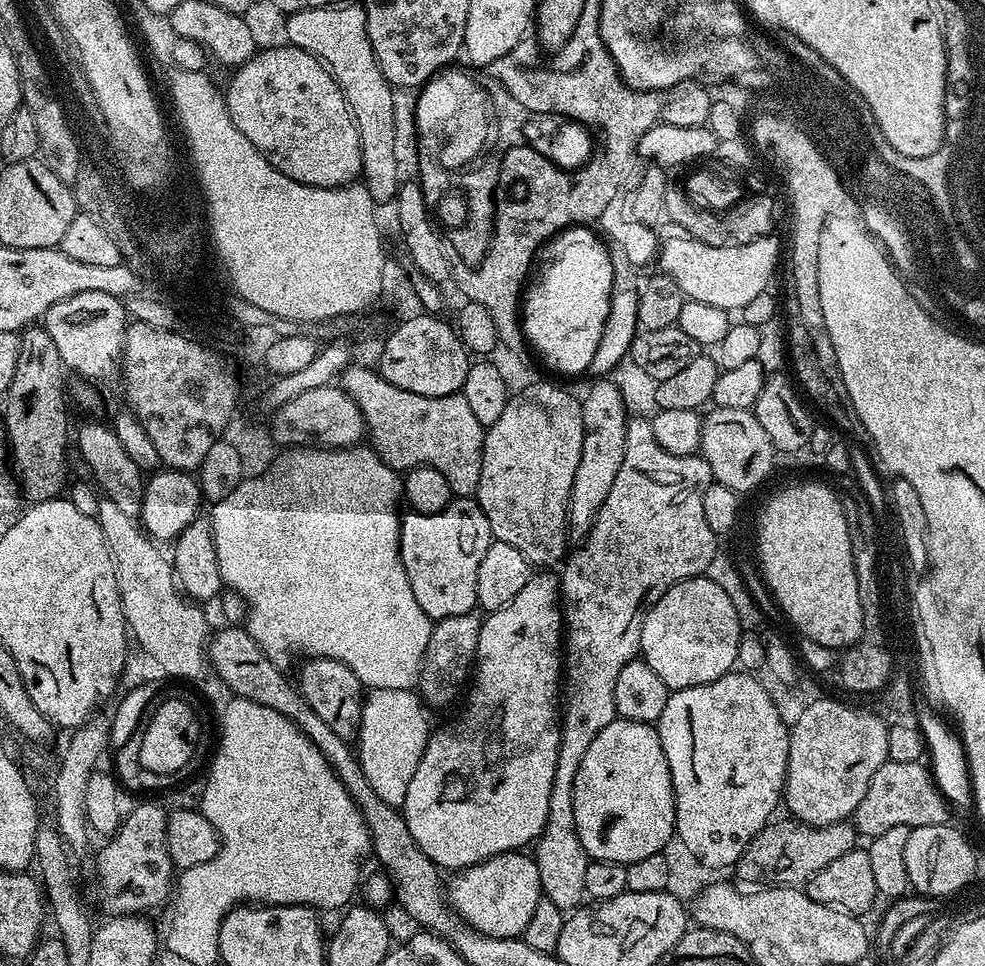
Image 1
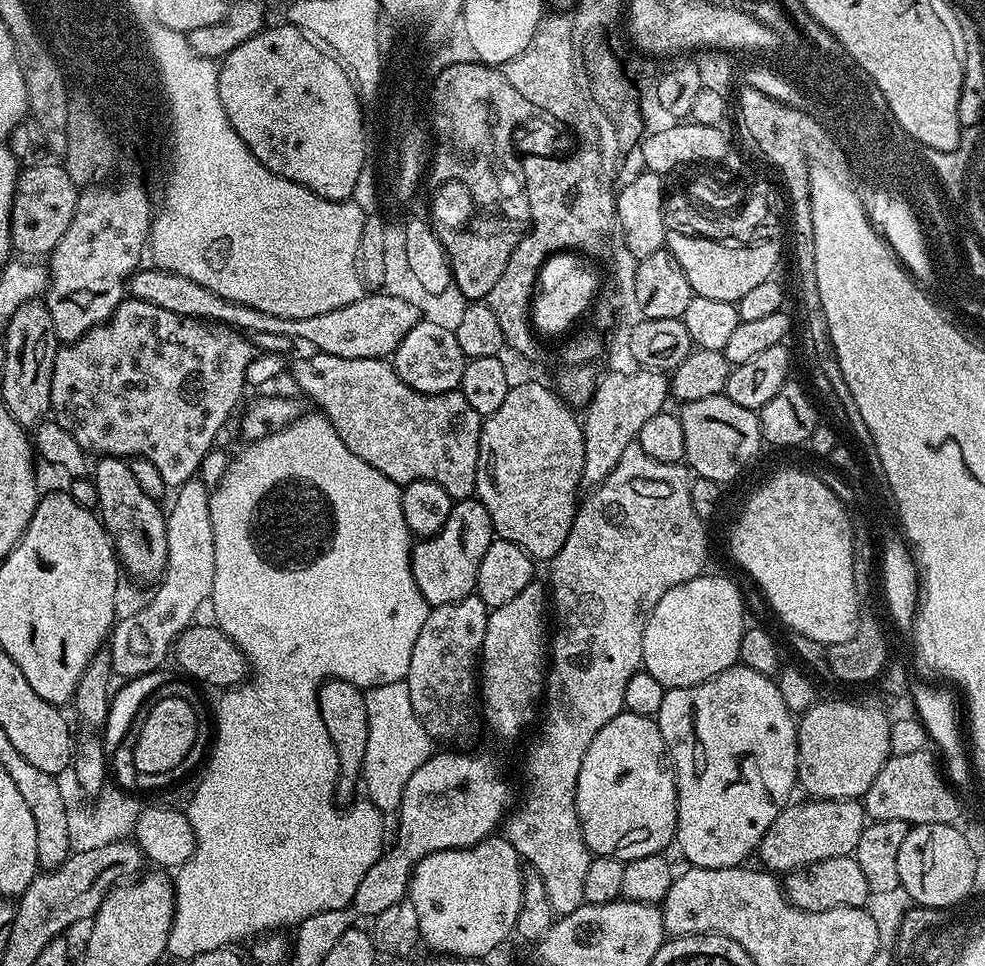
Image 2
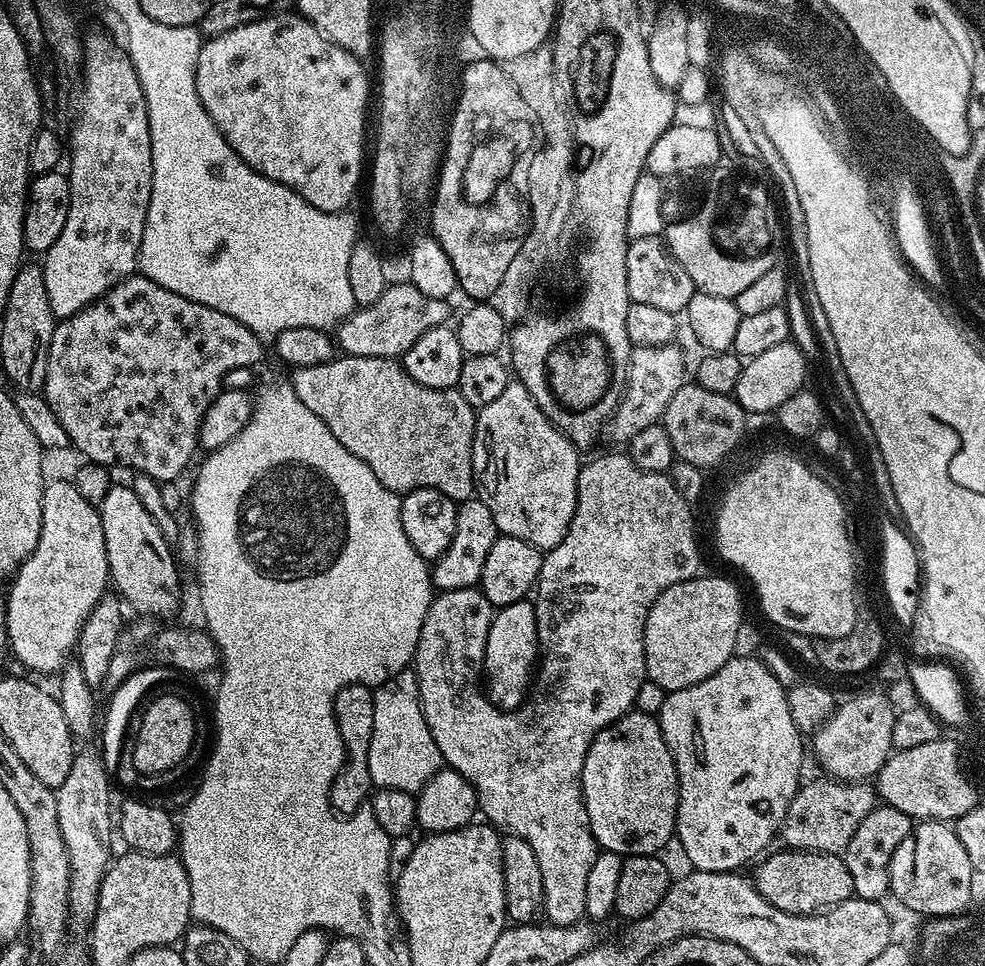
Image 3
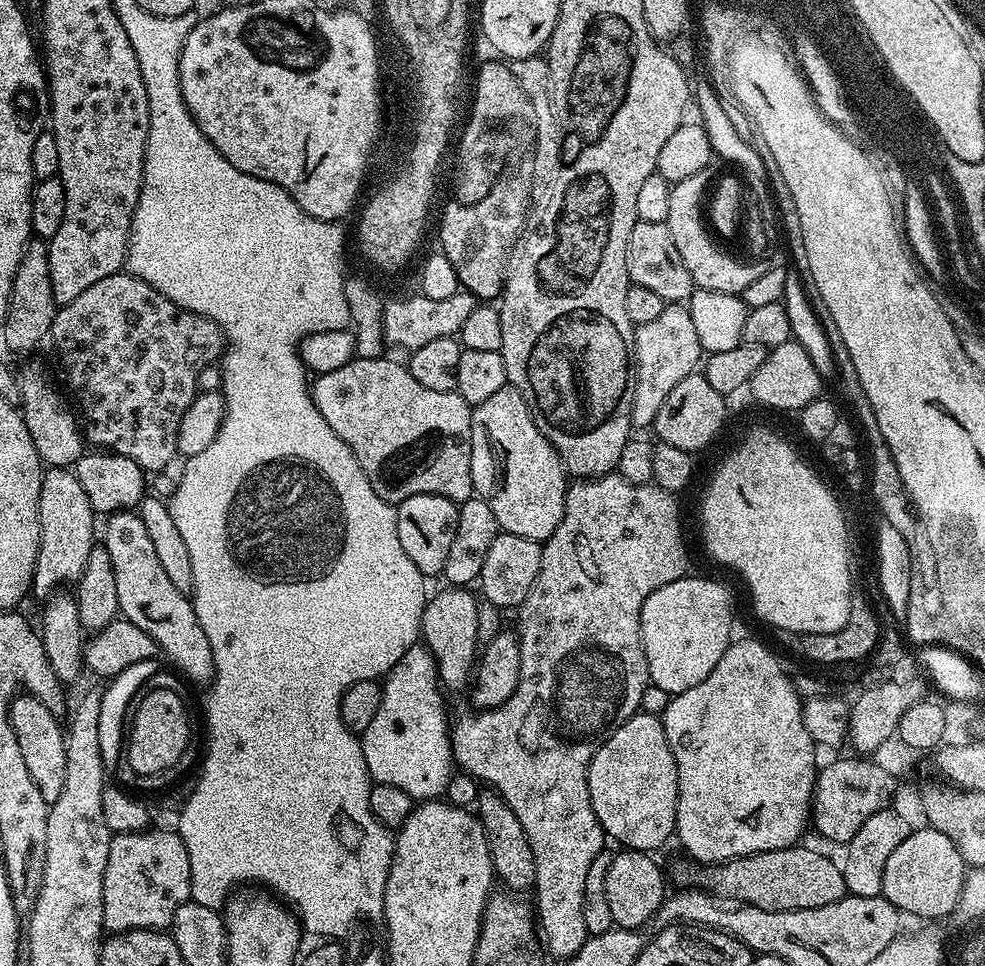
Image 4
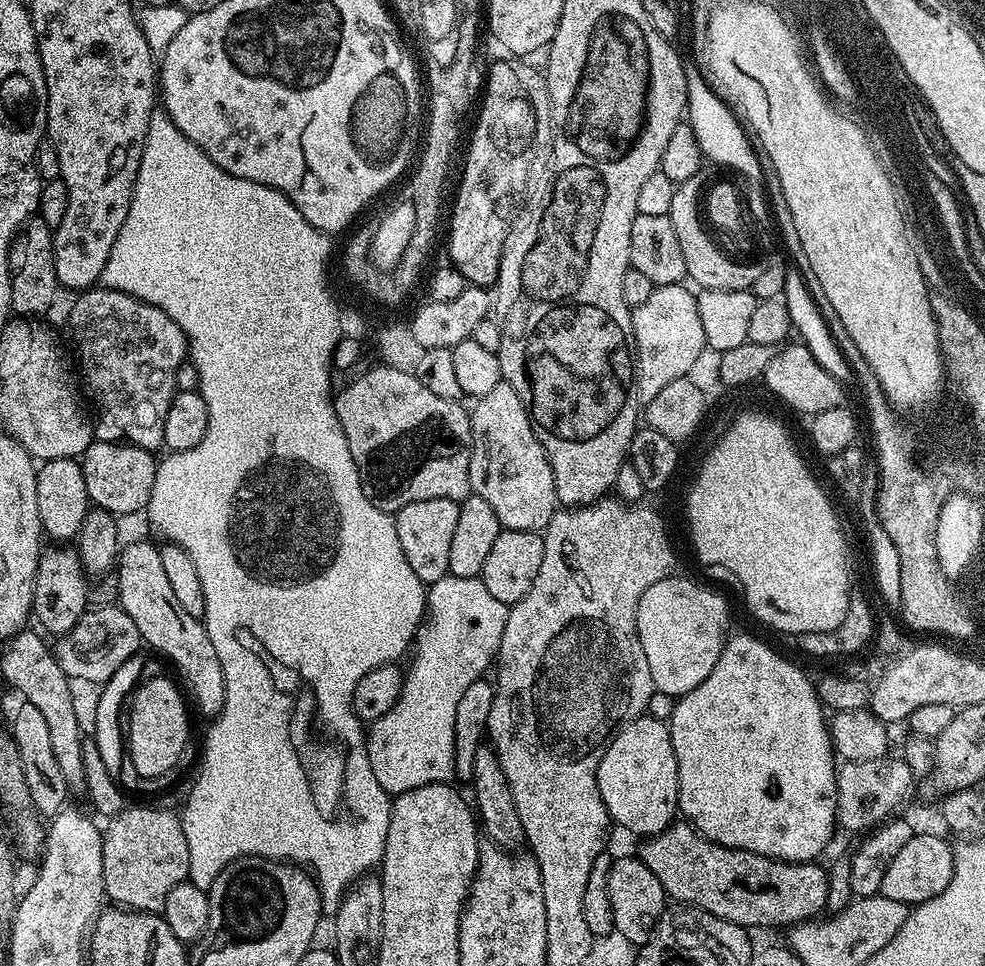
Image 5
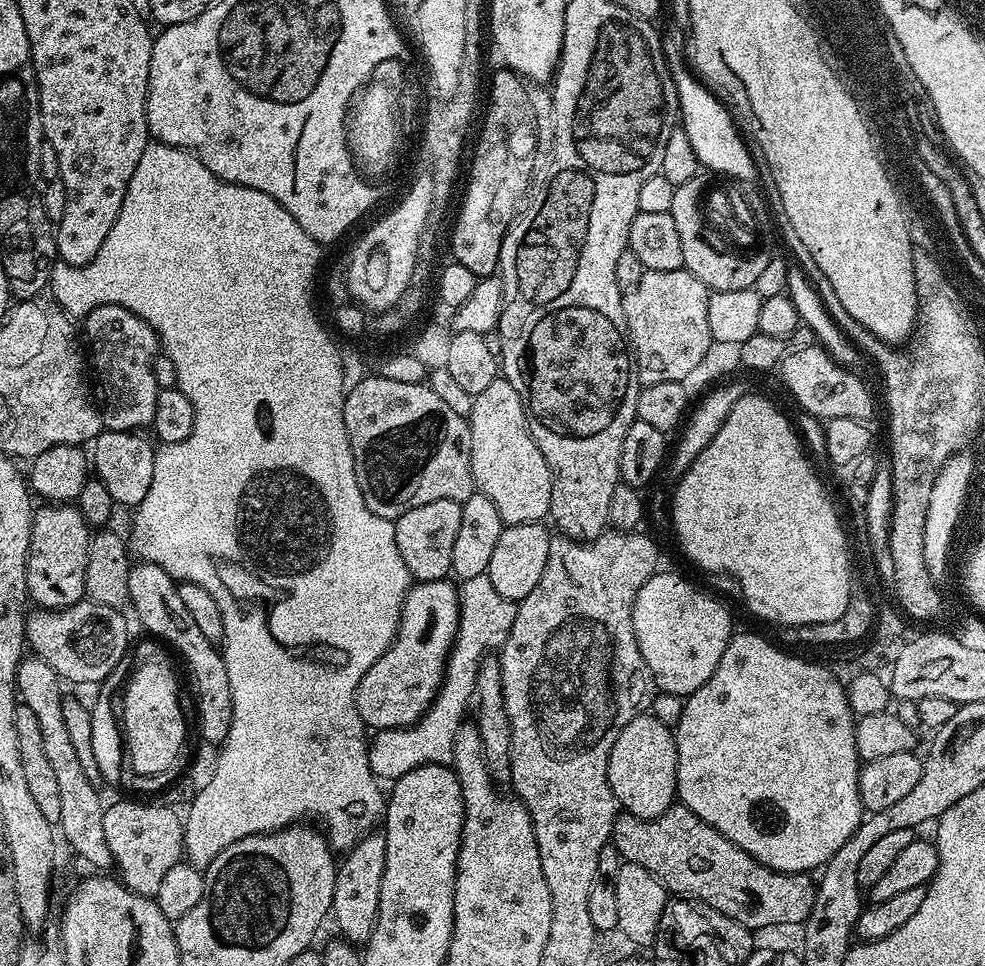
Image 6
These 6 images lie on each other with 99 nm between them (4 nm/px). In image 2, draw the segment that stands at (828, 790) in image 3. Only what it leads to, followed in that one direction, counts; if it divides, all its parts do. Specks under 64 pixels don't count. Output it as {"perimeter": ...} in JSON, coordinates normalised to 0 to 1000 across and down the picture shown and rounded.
{"perimeter":[[[817,827],[817,832],[801,831],[800,835],[786,847],[782,859],[774,867],[770,879],[771,893],[785,905],[799,905],[807,899],[815,899],[839,888],[866,885],[879,855],[876,831],[867,828]]]}

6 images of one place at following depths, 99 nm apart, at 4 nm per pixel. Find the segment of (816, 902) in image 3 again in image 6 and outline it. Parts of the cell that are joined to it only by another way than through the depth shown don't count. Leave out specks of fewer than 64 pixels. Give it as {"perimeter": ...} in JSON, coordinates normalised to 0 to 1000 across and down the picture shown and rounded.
{"perimeter":[[[689,830],[683,831],[682,835],[677,836],[666,849],[653,849],[647,845],[640,845],[637,843],[626,844],[623,855],[621,856],[619,874],[620,877],[627,880],[630,891],[652,896],[652,901],[660,901],[660,905],[664,905],[664,909],[668,909],[668,913],[671,917],[683,929],[693,930],[695,932],[711,932],[714,936],[719,936],[725,942],[737,946],[737,950],[749,954],[753,960],[760,963],[764,963],[772,959],[790,958],[793,957],[793,954],[816,955],[826,939],[829,912],[825,910],[823,906],[814,903],[788,903],[784,899],[779,899],[777,894],[770,892],[761,884],[757,884],[757,880],[745,876],[737,866],[733,863],[729,863],[729,859],[725,859],[717,851],[713,851],[709,847],[709,843],[705,843],[699,836],[695,836],[694,833]]]}

